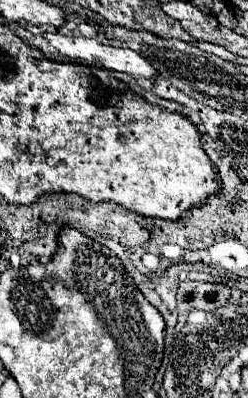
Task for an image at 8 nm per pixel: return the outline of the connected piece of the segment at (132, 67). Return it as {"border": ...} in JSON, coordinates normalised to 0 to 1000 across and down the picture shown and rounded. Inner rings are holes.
{"border":[[[177,85],[177,95],[242,136],[258,136],[290,151],[331,151],[331,156],[395,166],[395,171],[500,181],[540,196],[621,201],[637,191],[621,166],[573,136],[556,136],[524,121],[460,121],[460,116],[419,116],[395,101],[242,90],[242,85]]]}

